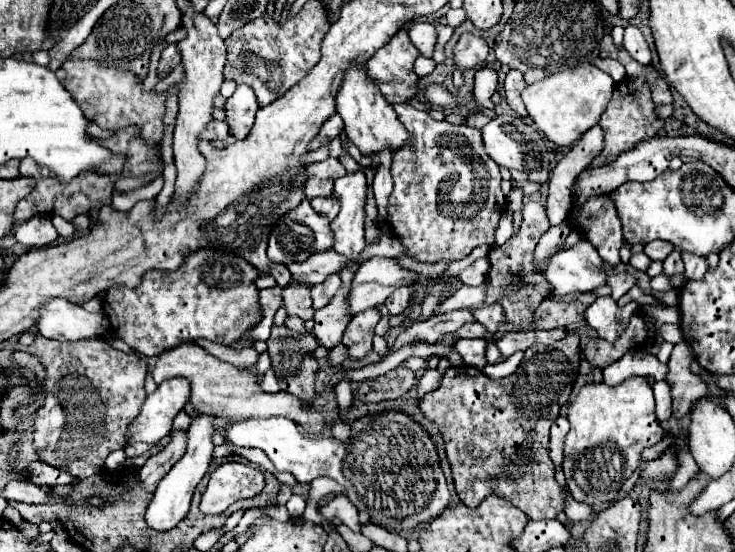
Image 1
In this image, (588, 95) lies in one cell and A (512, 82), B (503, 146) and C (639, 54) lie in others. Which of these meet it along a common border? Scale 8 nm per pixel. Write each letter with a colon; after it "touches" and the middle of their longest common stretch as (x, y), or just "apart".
A: touches (522, 100)
B: touches (542, 133)
C: apart

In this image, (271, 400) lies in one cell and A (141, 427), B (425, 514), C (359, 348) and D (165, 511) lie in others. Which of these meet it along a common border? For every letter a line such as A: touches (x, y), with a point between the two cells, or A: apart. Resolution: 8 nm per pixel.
A: touches (182, 377)
B: touches (266, 417)
C: apart
D: touches (210, 411)

